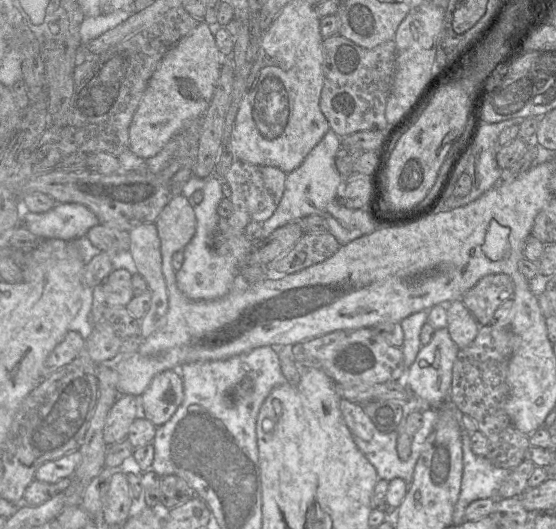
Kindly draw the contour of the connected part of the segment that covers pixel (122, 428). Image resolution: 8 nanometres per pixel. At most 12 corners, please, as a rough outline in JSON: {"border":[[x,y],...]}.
{"border":[[120,395],[103,430],[107,445],[126,439],[136,419],[134,395]]}

